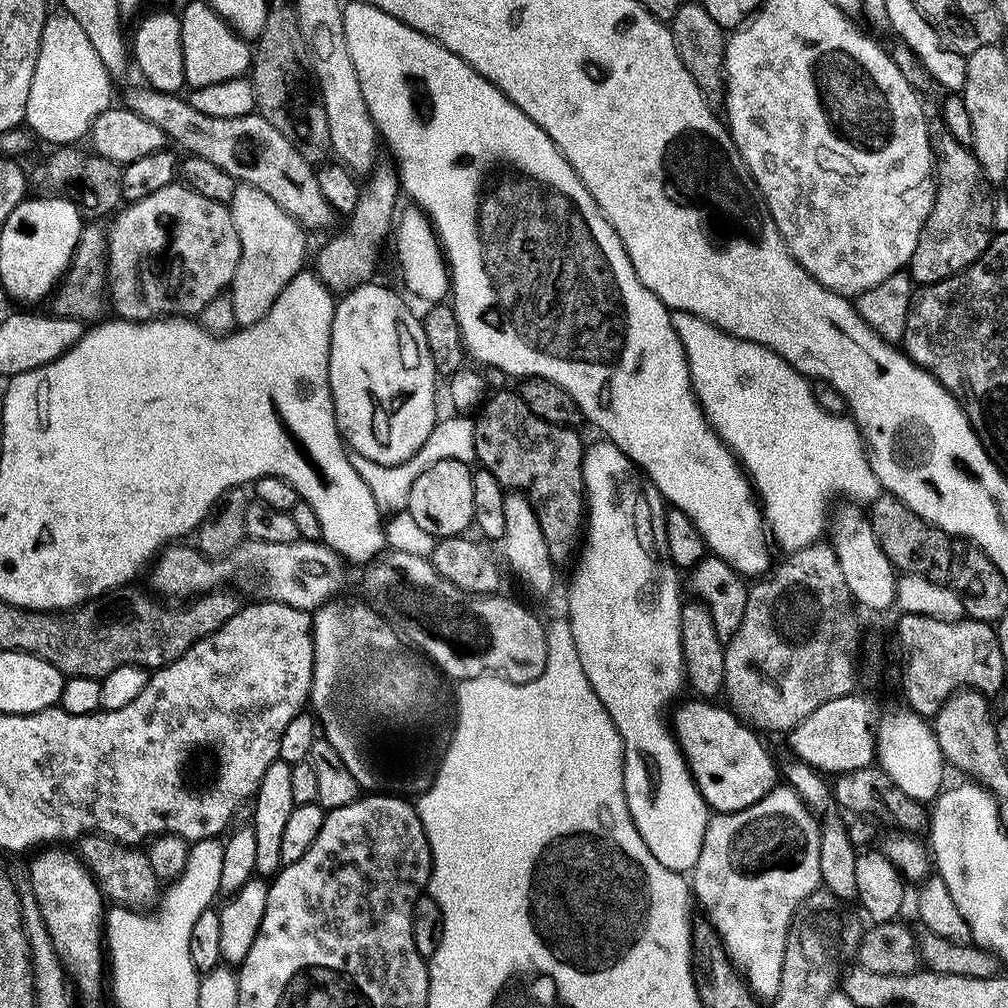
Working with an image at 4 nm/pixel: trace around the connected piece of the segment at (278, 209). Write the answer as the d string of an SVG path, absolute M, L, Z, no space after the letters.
M237 187L230 207L240 239L238 270L230 285L230 295L237 325L248 327L265 317L274 302L278 302L278 294L305 267L308 240L304 237L305 228L262 190Z

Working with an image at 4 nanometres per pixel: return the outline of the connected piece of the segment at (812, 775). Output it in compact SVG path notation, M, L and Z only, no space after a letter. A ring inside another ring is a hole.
M788 758L782 764L782 776L787 783L802 798L805 806L815 812L820 822L820 882L828 892L834 894L839 900L852 902L856 900L858 881L856 874L856 857L858 850L850 844L850 836L847 834L848 824L842 815L841 809L836 803L834 788L828 784L823 775L811 768L806 762L795 758Z

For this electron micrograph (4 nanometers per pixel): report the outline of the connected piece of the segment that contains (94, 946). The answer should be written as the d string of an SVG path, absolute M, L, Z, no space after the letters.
M52 846L33 855L37 855L30 861L33 890L65 973L82 995L96 996L106 988L106 897L83 859L75 851L63 852L60 848Z

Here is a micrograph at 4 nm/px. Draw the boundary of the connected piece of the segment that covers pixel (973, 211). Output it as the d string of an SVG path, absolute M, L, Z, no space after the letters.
M939 118L929 119L928 138L932 147L934 161L934 179L936 182L936 197L932 203L930 214L918 234L918 246L914 246L914 254L910 254L906 271L912 277L916 286L942 282L954 274L969 268L975 260L986 250L994 235L993 201L984 193L986 180L981 173L975 154L969 145L958 142L950 130L946 130L946 122Z

